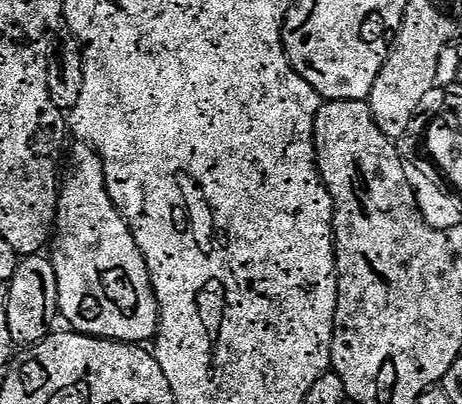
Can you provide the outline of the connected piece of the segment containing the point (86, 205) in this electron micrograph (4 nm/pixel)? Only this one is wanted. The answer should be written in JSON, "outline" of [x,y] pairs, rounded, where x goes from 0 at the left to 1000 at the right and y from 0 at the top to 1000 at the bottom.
{"outline":[[[199,366],[195,376],[180,376],[180,386],[171,386],[171,426],[162,426],[162,446],[154,446],[152,455],[145,455],[145,485],[136,485],[136,525],[128,525],[128,554],[115,567],[115,601],[106,614],[106,641],[115,668],[123,678],[128,780],[139,795],[145,790],[147,797],[154,800],[147,804],[152,804],[160,819],[175,822],[182,832],[212,832],[225,842],[273,847],[284,856],[303,849],[299,842],[310,832],[310,790],[314,790],[316,782],[333,785],[340,772],[335,713],[327,703],[327,666],[318,661],[314,639],[288,589],[284,564],[275,554],[275,542],[258,527],[253,510],[236,490],[236,470],[232,468],[227,431],[223,428],[223,396],[206,379],[203,366]]]}

